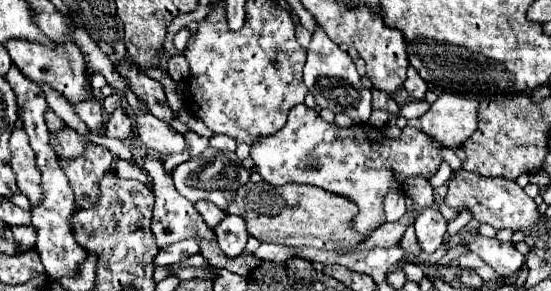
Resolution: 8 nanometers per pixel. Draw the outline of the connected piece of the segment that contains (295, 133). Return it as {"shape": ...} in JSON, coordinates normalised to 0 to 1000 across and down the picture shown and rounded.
{"shape":[[[546,354],[525,381],[525,409],[510,450],[456,498],[456,540],[466,595],[492,636],[554,629],[630,677],[652,711],[637,780],[652,801],[673,801],[699,766],[699,670],[710,649],[731,663],[731,629],[742,608],[764,601],[782,615],[804,560],[800,512],[800,491],[746,436],[735,436],[721,478],[699,471],[670,423],[648,423],[630,443],[612,436]]]}

